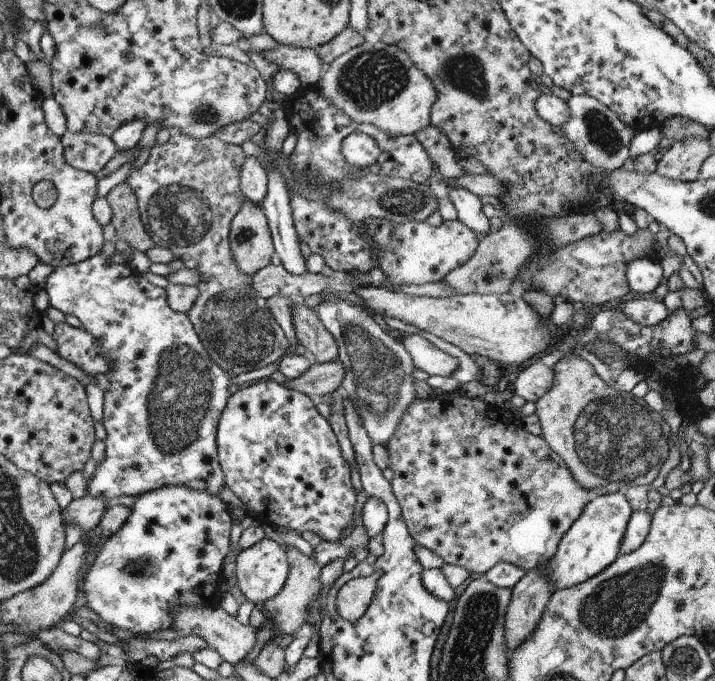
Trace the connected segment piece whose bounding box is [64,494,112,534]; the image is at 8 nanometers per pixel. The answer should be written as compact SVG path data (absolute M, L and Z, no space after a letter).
M90 494L80 499L72 499L66 510L64 510L64 522L80 526L85 534L99 525L104 512L111 505L110 500L106 502L104 498L96 498L96 496L90 496Z

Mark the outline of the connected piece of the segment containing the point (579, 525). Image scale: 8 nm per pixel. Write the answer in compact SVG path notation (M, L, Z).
M620 490L610 491L588 502L580 518L562 537L556 554L544 565L539 566L540 574L552 582L554 590L572 588L600 574L618 558L620 545L632 511L625 492Z

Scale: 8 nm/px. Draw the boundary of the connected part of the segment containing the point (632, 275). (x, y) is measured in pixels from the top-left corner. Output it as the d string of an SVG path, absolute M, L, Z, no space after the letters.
M652 258L632 260L626 270L628 284L631 290L638 292L638 294L655 292L663 277L660 262L654 261Z

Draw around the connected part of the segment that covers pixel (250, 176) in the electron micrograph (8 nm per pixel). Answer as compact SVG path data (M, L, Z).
M247 156L244 160L240 170L240 188L246 200L262 206L268 194L268 178L262 164L254 156Z

